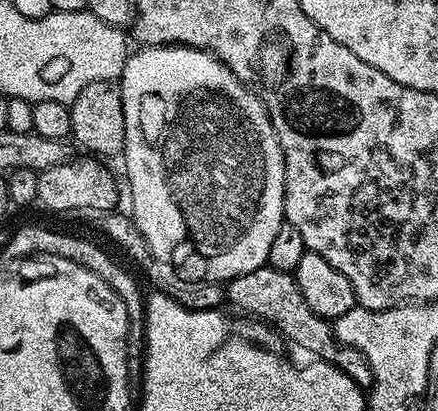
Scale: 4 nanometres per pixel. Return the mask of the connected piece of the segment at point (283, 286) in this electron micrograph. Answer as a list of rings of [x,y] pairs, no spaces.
[[[269,264],[256,268],[256,272],[244,272],[244,276],[236,276],[226,286],[226,296],[229,305],[234,305],[235,311],[241,312],[243,315],[249,316],[251,319],[264,322],[267,326],[273,328],[287,343],[290,342],[294,346],[299,346],[302,350],[314,354],[321,361],[332,364],[336,368],[340,368],[340,372],[344,372],[348,377],[357,384],[357,386],[373,386],[374,377],[372,376],[372,368],[368,364],[366,357],[356,348],[346,346],[339,342],[334,336],[334,327],[327,319],[321,318],[316,312],[312,312],[312,308],[308,308],[308,304],[304,304],[304,296],[300,296],[300,288],[296,284],[293,273],[288,270],[277,270]]]

